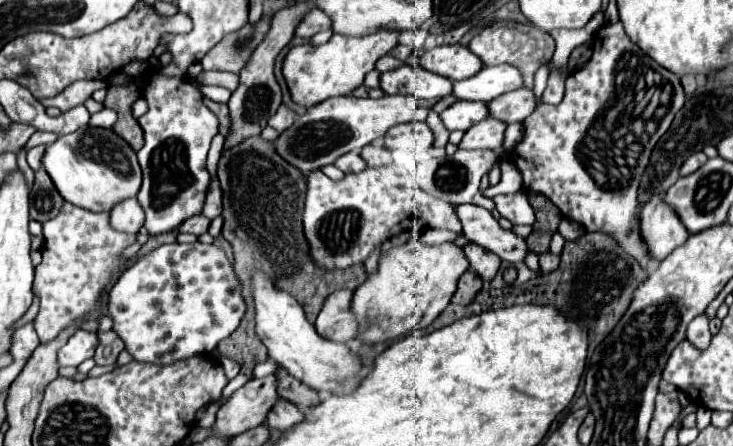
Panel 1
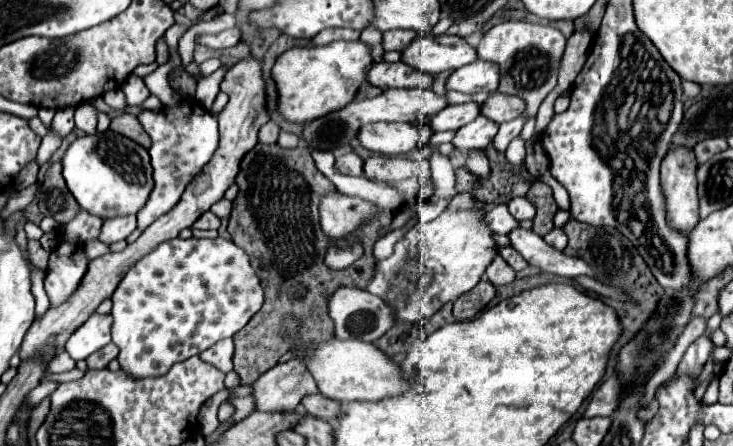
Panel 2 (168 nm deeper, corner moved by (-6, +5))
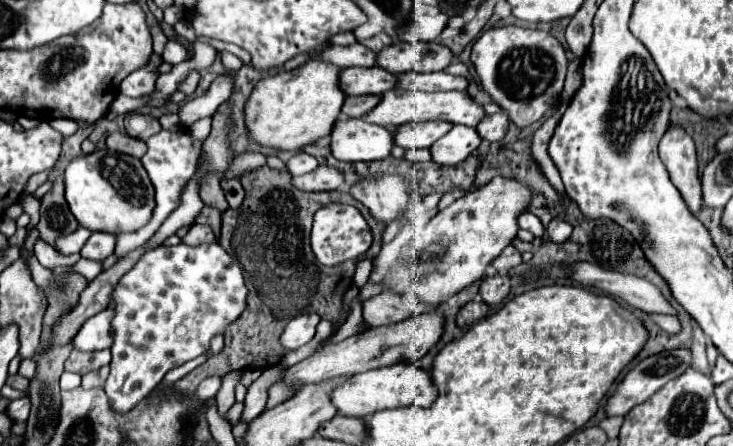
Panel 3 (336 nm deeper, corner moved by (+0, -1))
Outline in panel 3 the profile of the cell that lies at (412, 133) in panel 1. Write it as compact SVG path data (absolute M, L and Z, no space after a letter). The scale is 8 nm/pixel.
M365 118L337 120L331 132L331 154L343 162L371 162L391 154L393 134Z

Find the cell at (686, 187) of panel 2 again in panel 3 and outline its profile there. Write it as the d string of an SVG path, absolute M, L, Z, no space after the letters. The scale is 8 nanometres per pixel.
M669 122L659 142L659 156L667 166L671 182L677 186L687 206L693 212L699 212L703 202L701 202L701 182L697 176L695 142L683 130L683 126Z

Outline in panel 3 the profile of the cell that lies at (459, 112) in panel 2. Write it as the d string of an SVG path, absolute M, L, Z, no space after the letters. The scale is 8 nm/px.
M409 122L399 126L393 134L393 142L405 150L409 148L429 148L435 140L445 136L453 124L449 122Z

